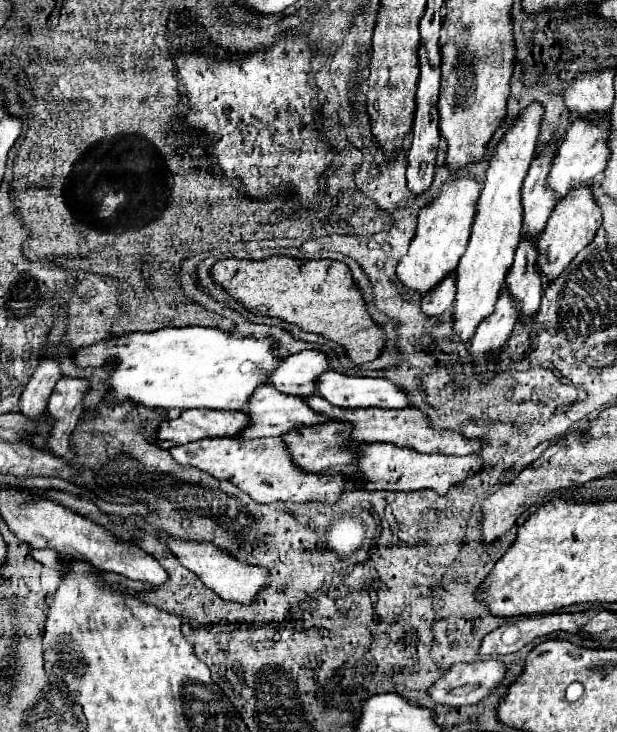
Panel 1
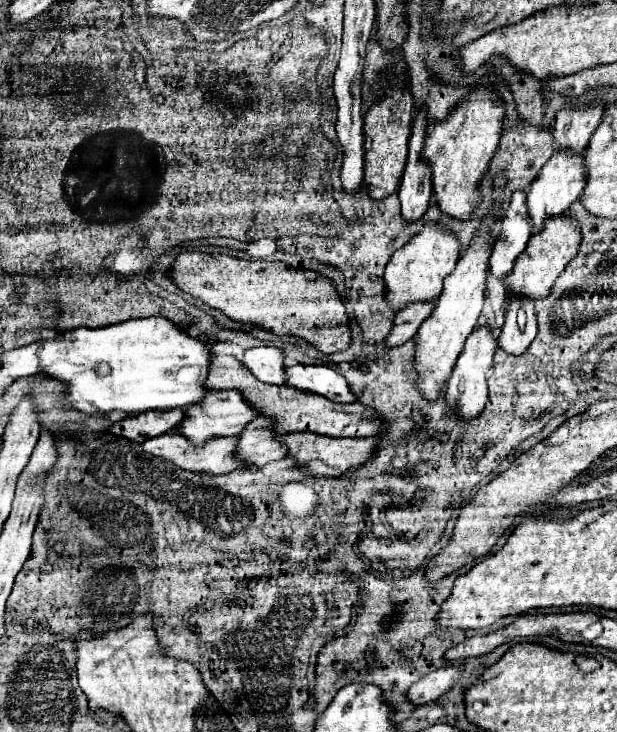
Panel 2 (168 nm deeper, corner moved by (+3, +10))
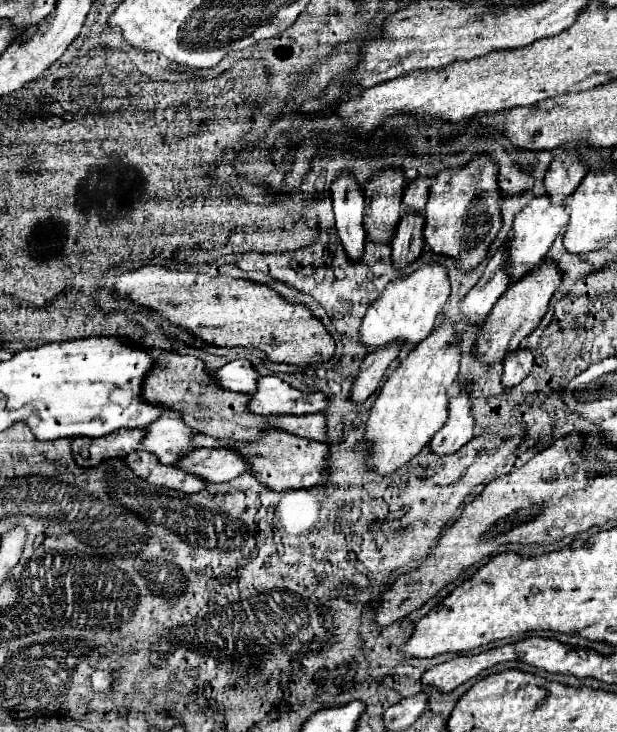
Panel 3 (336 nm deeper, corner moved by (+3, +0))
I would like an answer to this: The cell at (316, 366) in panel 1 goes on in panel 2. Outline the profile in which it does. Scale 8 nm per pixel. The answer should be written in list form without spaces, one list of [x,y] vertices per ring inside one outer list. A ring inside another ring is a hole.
[[[259,346],[243,352],[241,364],[253,372],[253,376],[267,384],[283,384],[285,380],[285,364],[283,352],[279,348]]]

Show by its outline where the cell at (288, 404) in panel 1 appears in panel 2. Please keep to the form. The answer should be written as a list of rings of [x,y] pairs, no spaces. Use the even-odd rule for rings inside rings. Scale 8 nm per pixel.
[[[221,390],[221,392],[209,392],[203,402],[193,404],[189,408],[183,410],[183,420],[175,426],[175,432],[185,436],[193,446],[203,446],[205,442],[213,440],[213,438],[223,438],[223,436],[237,436],[241,432],[241,428],[245,428],[245,424],[249,420],[253,420],[257,414],[253,412],[253,408],[249,408],[249,404],[245,404],[241,392],[233,392],[233,390]]]

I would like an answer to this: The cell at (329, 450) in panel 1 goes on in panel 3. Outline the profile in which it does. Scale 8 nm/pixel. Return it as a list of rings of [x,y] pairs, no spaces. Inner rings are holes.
[[[199,448],[177,462],[179,468],[207,480],[207,482],[229,482],[249,472],[249,462],[237,454],[237,450],[221,448]]]

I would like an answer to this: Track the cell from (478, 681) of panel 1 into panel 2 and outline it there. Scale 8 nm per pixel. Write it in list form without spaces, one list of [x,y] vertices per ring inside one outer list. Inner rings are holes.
[[[455,666],[439,668],[435,672],[419,678],[419,682],[411,684],[411,688],[407,690],[407,700],[415,706],[433,702],[439,696],[443,696],[459,676],[461,676],[461,668],[455,668]]]

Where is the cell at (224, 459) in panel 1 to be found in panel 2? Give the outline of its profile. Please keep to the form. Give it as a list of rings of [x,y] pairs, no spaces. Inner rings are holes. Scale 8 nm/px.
[[[175,432],[155,436],[145,440],[143,450],[151,456],[173,462],[181,470],[187,472],[203,472],[203,474],[225,474],[237,468],[247,468],[237,462],[233,456],[233,448],[237,446],[237,438],[221,438],[211,440],[205,448],[189,448],[189,442]]]

